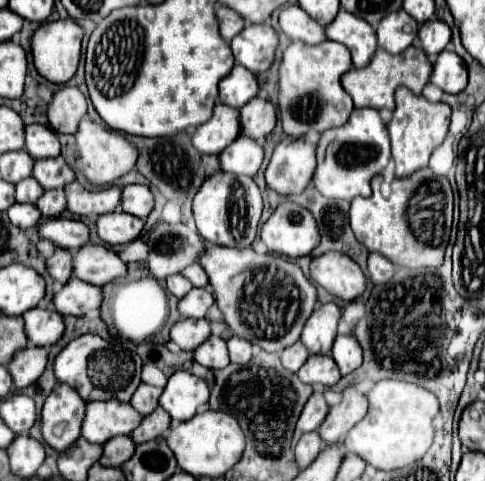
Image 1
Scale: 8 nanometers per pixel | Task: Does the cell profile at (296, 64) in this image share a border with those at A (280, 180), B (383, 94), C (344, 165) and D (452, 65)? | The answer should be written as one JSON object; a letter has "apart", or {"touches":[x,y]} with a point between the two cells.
{"A":{"touches":[295,137]},"B":{"touches":[345,89]},"C":{"touches":[346,120]},"D":"apart"}

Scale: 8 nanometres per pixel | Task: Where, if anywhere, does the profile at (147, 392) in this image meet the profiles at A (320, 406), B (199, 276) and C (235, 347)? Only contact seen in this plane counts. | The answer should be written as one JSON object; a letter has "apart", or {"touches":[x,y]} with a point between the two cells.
{"A":"apart","B":"apart","C":"apart"}

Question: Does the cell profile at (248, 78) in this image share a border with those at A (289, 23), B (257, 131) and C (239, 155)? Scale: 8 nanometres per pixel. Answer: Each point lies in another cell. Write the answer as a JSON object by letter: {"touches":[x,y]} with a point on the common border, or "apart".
{"A":"apart","B":{"touches":[247,101]},"C":"apart"}

